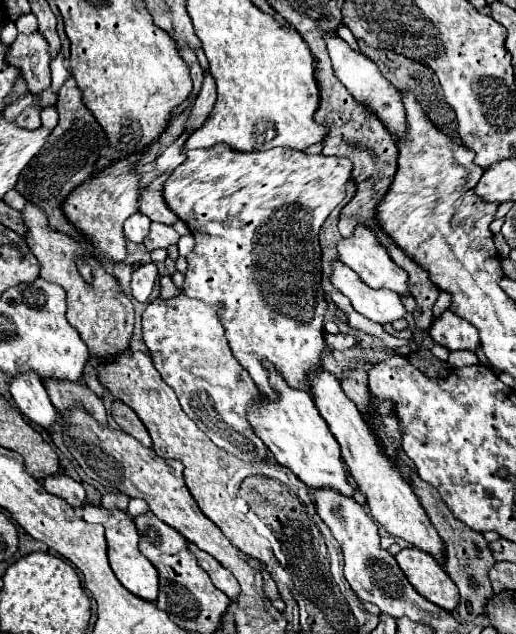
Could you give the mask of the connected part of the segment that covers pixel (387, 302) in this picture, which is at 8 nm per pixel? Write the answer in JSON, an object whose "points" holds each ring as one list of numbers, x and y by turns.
{"points":[[339,261,333,265,331,281,345,297,349,297,357,313,379,325,399,321,407,313,401,297,395,291,371,289,369,285,363,285,363,281,355,277,355,271,347,269,347,265]]}

